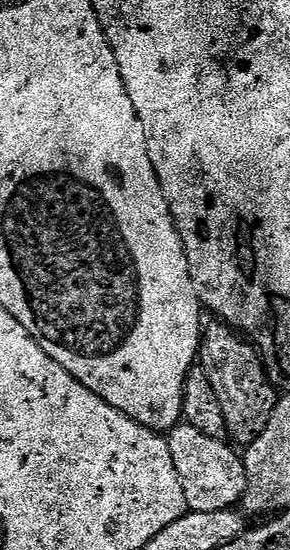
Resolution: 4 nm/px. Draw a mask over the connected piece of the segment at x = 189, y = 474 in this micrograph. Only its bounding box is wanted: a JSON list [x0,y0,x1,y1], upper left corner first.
[167,421,245,511]

